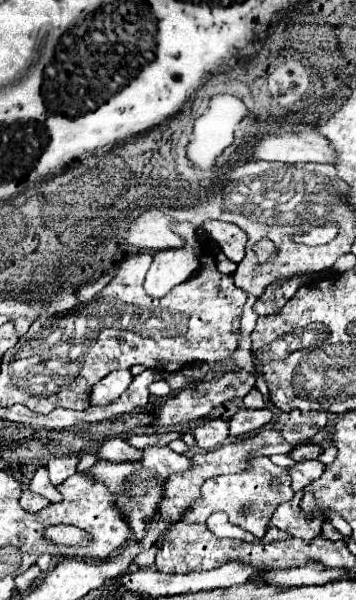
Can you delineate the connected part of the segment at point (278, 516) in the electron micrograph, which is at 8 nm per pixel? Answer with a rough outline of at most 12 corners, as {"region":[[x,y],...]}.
{"region":[[302,491],[282,503],[272,525],[310,541],[320,535],[320,519],[300,511]]}

